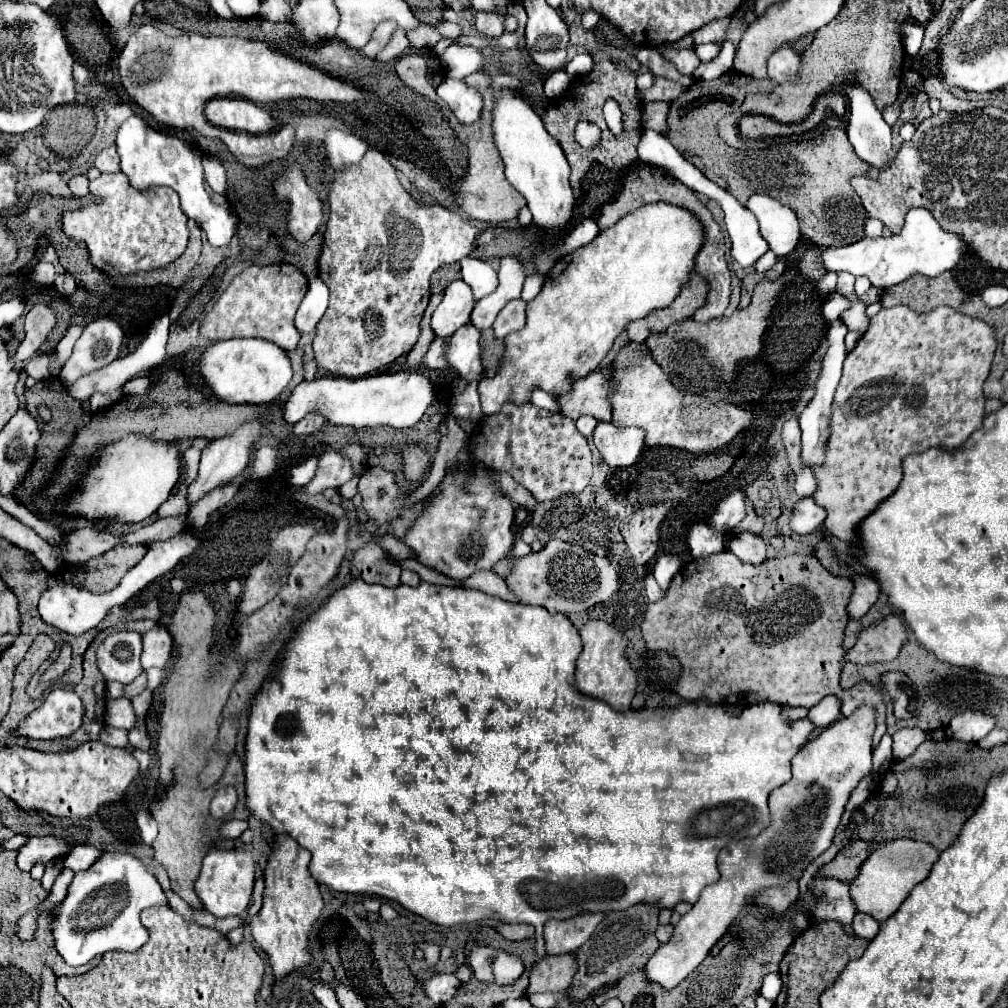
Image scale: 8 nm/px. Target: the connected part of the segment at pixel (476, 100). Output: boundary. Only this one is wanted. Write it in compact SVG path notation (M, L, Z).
M446 78L438 86L438 96L450 106L460 124L472 124L482 110L482 96L462 80Z

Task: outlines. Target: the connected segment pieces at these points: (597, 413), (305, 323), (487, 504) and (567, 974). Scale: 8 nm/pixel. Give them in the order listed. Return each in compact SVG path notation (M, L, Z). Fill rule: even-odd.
M608 366L602 368L602 372L592 372L572 384L572 390L556 396L556 402L560 406L560 414L578 420L580 416L588 414L594 416L600 422L610 422L612 408L608 404L608 378L610 370Z
M320 276L312 278L308 284L308 292L296 312L296 326L302 334L308 334L316 328L318 320L328 308L328 286Z
M476 464L476 474L466 478L466 476L446 476L442 482L444 490L432 500L432 504L426 508L424 516L420 516L410 528L410 532L404 536L404 544L408 544L420 558L420 562L436 568L444 576L450 576L454 580L464 580L472 576L474 572L480 570L492 570L494 564L504 560L508 552L514 546L514 532L512 532L512 522L514 522L514 508L508 498L500 492L500 488L494 484L494 480L484 472L484 464ZM460 484L466 484L466 492L460 488Z
M560 954L560 956L546 956L538 966L530 972L530 986L528 994L536 992L560 992L566 990L578 970L578 962L574 954Z

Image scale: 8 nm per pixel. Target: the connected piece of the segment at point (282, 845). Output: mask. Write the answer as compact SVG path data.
M288 836L278 838L264 872L266 880L264 904L254 918L246 920L256 944L270 958L270 968L274 972L276 982L286 978L290 972L308 966L314 960L310 952L310 932L320 918L324 902L318 890L318 882L308 872L308 862L310 862L308 850L300 848Z

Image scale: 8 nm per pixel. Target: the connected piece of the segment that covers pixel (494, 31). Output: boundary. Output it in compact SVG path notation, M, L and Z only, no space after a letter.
M480 10L480 12L476 12L476 28L478 28L482 34L500 36L500 34L504 32L504 28L502 28L502 16L496 14L496 12Z

